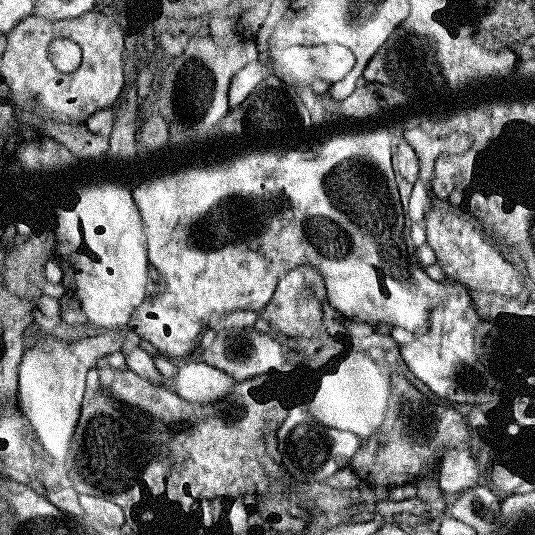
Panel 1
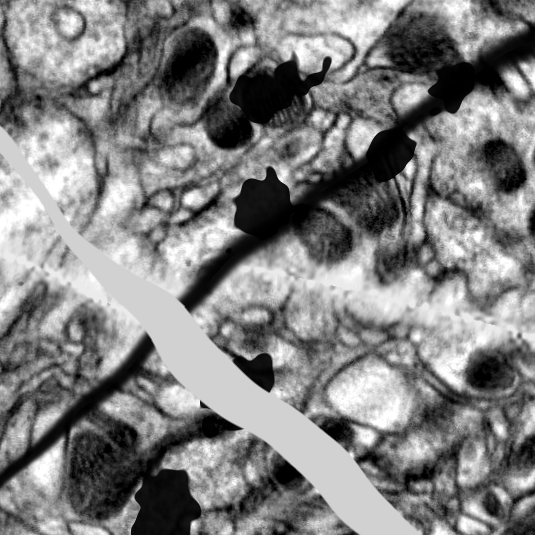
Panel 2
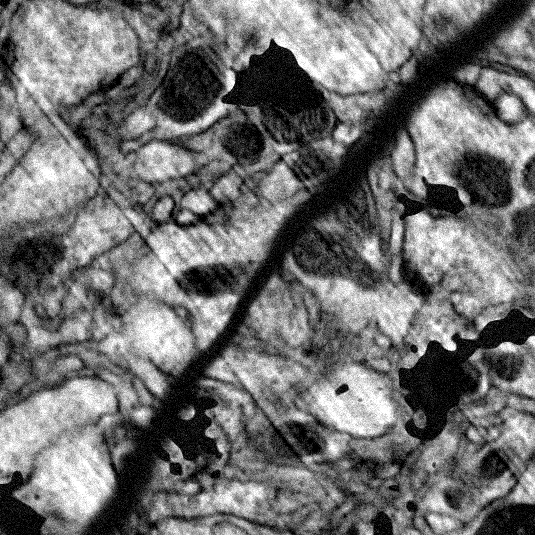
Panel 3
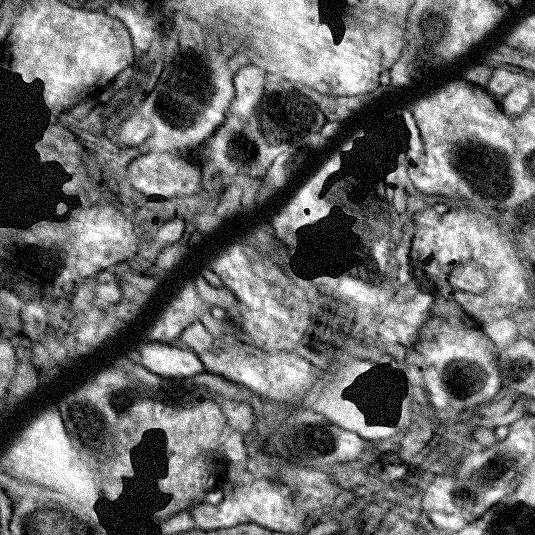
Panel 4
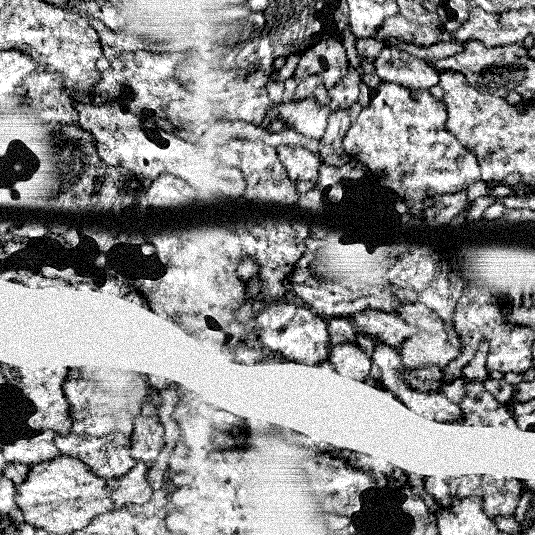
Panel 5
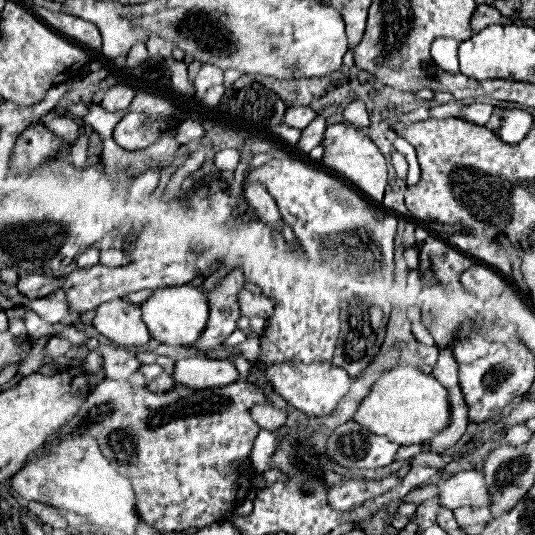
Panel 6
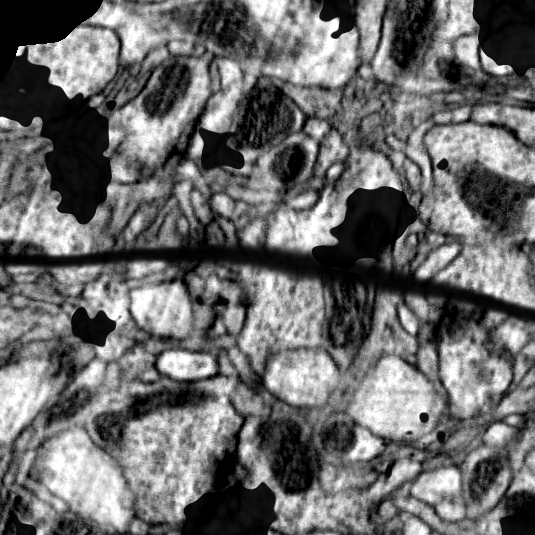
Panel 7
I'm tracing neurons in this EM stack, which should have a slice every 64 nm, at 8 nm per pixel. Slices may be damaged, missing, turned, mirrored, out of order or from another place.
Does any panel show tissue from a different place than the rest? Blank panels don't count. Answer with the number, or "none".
5

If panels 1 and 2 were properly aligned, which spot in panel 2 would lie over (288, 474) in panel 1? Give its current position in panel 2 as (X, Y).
(275, 493)

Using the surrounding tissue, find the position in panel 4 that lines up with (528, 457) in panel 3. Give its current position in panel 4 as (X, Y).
(533, 458)

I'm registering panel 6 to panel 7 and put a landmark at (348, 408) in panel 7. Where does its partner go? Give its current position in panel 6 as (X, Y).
(364, 417)

